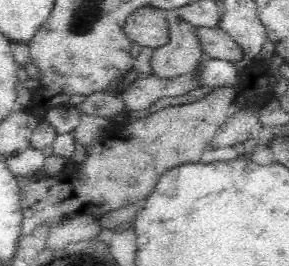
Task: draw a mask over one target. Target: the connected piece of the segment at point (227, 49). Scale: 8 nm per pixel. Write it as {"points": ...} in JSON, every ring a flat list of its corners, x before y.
{"points":[[218,27,196,28,196,33,200,39,203,51,210,58,220,60,240,60,242,58,242,47,227,33]]}

